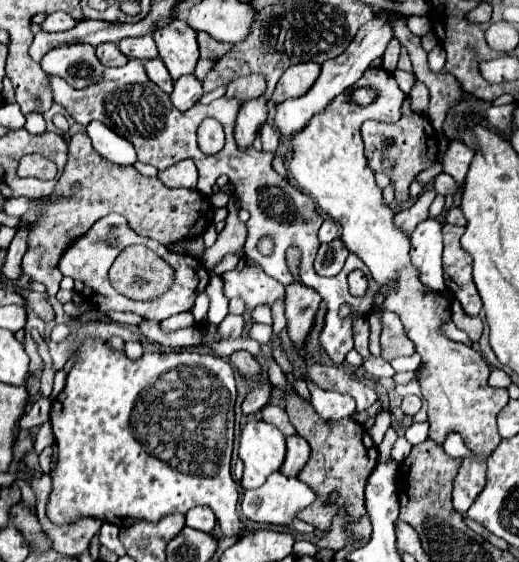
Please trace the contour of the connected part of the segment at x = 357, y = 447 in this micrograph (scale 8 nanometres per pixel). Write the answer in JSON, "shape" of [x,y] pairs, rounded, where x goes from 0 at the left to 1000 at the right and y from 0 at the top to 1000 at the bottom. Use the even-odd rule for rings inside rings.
{"shape":[[[565,690],[549,698],[549,730],[557,737],[557,751],[568,758],[572,772],[584,776],[599,794],[599,811],[588,833],[572,843],[580,858],[588,858],[607,879],[611,893],[603,900],[592,900],[572,915],[576,925],[607,936],[618,947],[638,943],[642,922],[661,904],[676,922],[703,918],[703,858],[711,843],[719,840],[719,829],[730,822],[730,804],[719,783],[711,779],[707,765],[688,754],[680,744],[657,744],[657,747],[622,747],[603,722],[576,705]],[[649,875],[653,890],[634,893],[634,883]]]}

